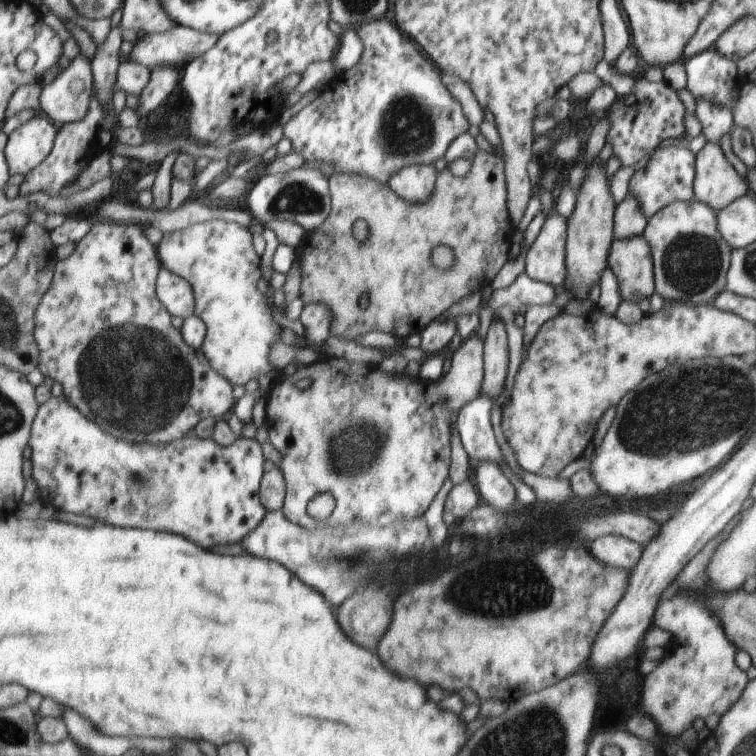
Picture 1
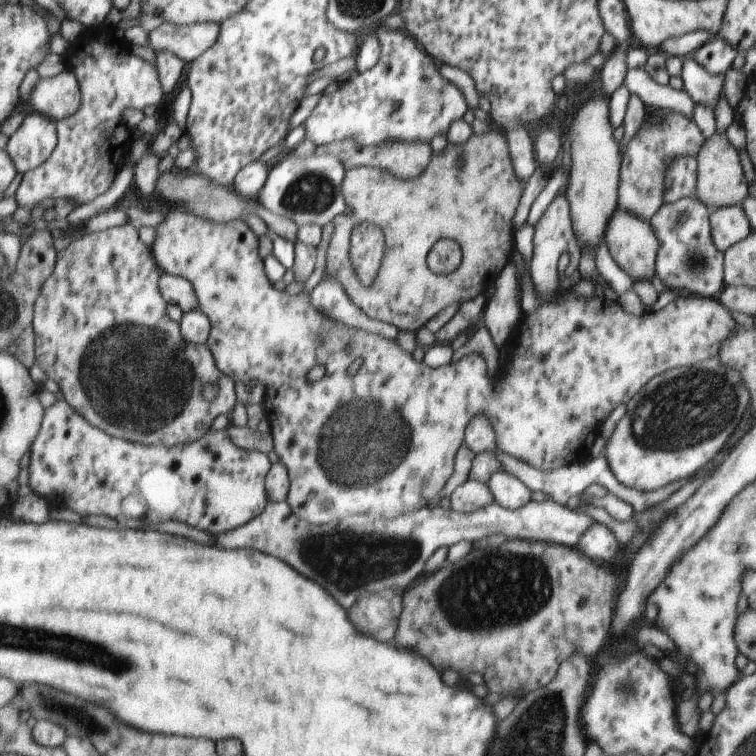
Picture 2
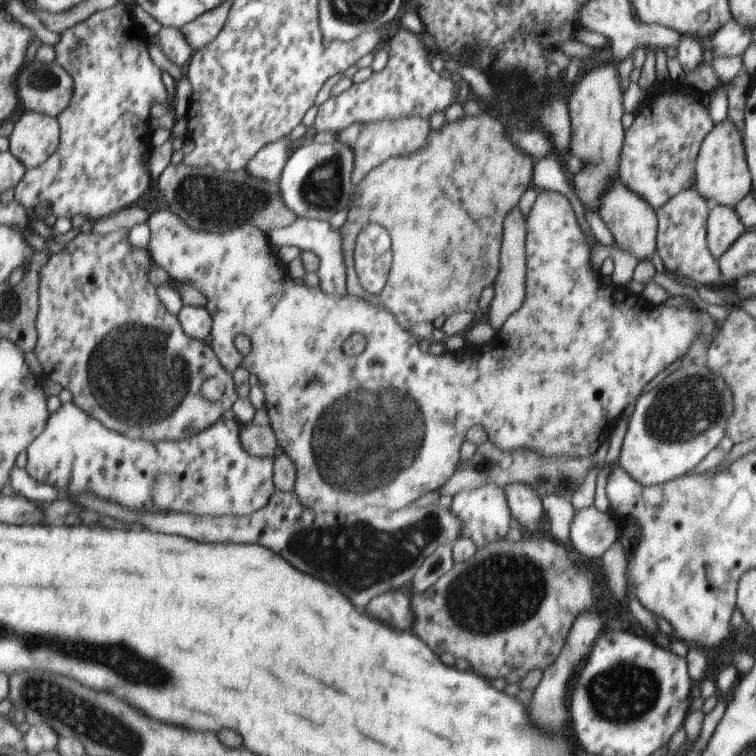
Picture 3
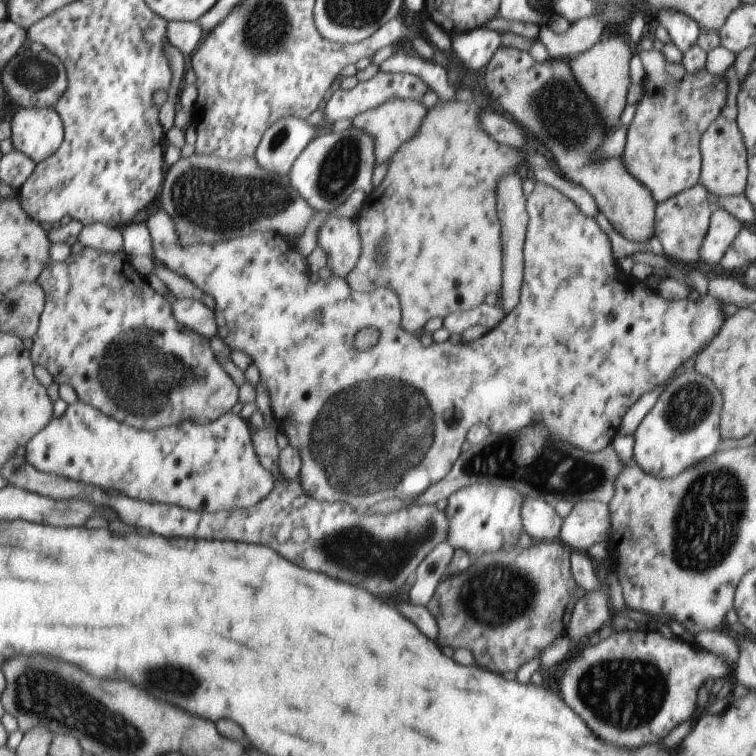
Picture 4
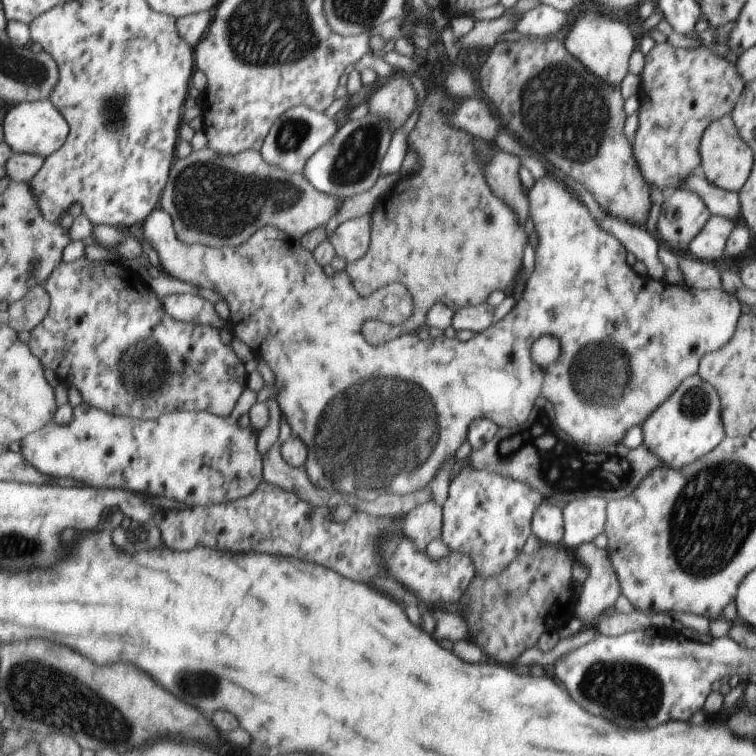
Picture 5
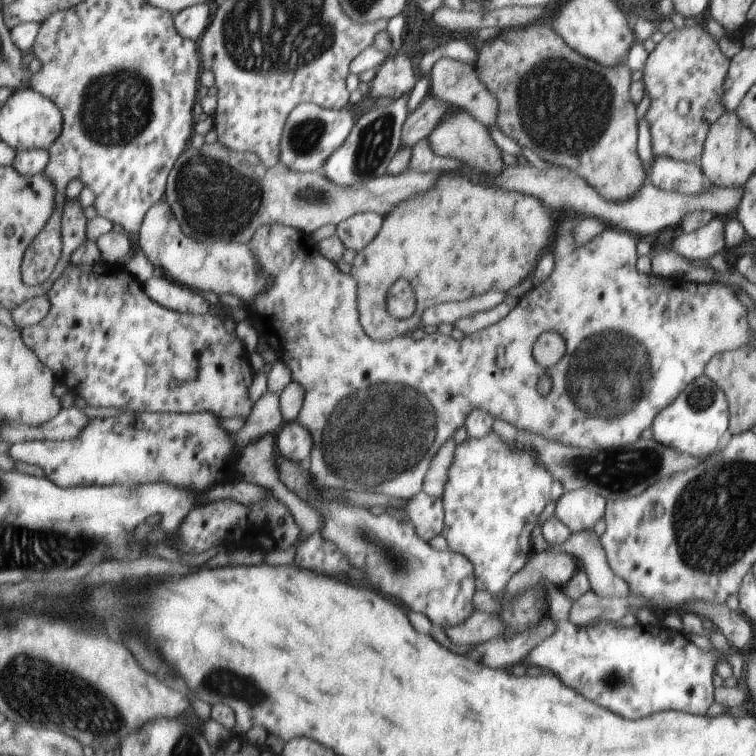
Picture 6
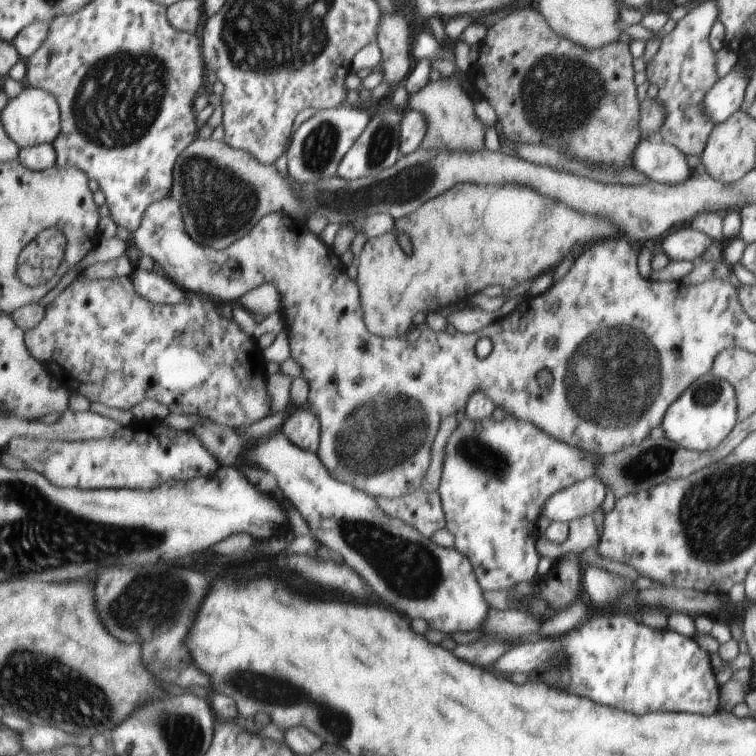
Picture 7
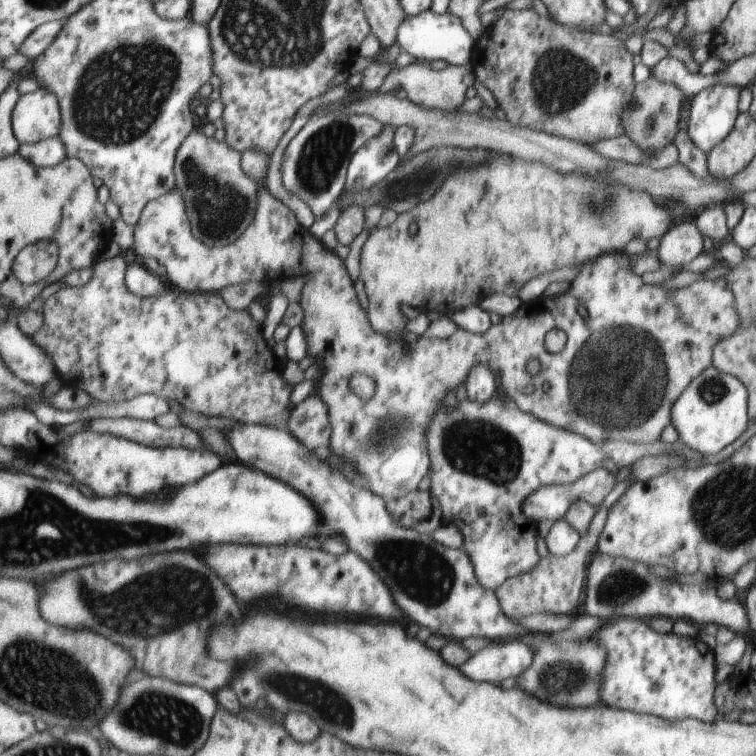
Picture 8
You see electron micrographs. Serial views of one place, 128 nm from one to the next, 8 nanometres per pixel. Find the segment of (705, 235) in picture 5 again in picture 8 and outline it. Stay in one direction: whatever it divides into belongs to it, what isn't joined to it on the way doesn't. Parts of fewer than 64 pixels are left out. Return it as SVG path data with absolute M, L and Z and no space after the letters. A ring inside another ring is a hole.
M684 221L661 236L655 253L662 265L688 264L703 252L702 237L694 221Z

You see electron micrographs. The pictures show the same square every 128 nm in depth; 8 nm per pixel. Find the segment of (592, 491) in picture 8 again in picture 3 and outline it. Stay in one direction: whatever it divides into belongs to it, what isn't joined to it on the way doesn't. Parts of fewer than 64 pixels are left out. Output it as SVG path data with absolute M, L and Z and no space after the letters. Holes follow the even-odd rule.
M592 505L573 516L569 530L570 547L581 558L600 558L619 535L618 524L609 512L600 512Z

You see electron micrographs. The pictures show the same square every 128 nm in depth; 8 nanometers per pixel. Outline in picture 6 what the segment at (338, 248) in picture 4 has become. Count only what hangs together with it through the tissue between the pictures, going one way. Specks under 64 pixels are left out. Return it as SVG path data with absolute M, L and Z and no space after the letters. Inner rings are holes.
M376 213L358 214L338 223L335 234L345 248L358 252L378 234L382 223L383 217Z

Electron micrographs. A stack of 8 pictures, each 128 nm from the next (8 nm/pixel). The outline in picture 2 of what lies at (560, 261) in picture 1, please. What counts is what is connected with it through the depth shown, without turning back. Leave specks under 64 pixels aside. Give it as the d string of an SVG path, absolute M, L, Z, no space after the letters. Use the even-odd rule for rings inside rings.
M558 193L553 198L546 212L544 212L544 215L534 226L533 255L530 260L529 272L535 288L541 292L541 296L538 297L541 305L533 314L526 314L526 316L522 316L519 319L519 327L515 332L516 349L511 354L512 363L510 365L504 364L504 368L501 369L498 375L494 376L494 380L490 378L486 361L481 354L474 353L464 356L454 364L450 363L446 366L433 369L426 366L423 361L417 362L414 360L412 354L405 352L400 346L396 345L394 339L386 340L383 336L378 336L378 334L360 331L348 327L343 323L334 322L321 312L318 312L310 304L309 296L304 295L303 292L296 296L291 296L286 294L284 290L276 290L276 286L272 288L272 284L268 282L268 278L264 274L262 258L258 254L258 238L256 238L254 231L240 219L234 219L224 224L216 224L214 221L203 219L195 214L188 214L188 212L180 212L180 210L178 212L170 212L158 225L158 238L153 246L153 251L155 252L159 267L162 267L164 272L184 277L192 283L197 296L197 308L208 317L211 324L210 334L206 343L209 344L210 352L213 352L218 368L234 381L247 384L253 380L265 386L262 409L271 426L274 449L278 455L279 462L288 469L289 494L286 502L293 509L293 513L298 518L308 521L313 525L335 524L338 521L348 521L350 518L359 515L378 517L378 519L393 519L394 517L405 515L406 513L414 512L424 507L436 507L438 505L438 496L446 482L448 482L448 479L452 476L456 453L460 445L464 443L465 428L474 415L484 413L489 418L495 430L497 449L504 451L510 456L515 456L536 470L553 471L566 465L572 465L572 462L576 462L578 458L582 460L584 456L588 457L588 450L590 450L596 434L600 432L600 426L612 414L612 410L616 406L628 404L629 400L634 395L640 394L644 390L645 384L648 384L649 380L652 380L656 375L670 369L687 367L718 356L721 344L732 337L737 331L738 324L734 321L730 311L720 304L717 298L711 299L708 297L699 297L698 295L683 294L656 312L646 311L645 314L639 317L632 315L624 316L626 318L624 320L624 326L618 328L620 334L618 336L606 336L606 326L614 326L614 322L616 322L614 320L616 316L612 316L610 310L606 310L606 298L596 296L585 299L577 297L564 298L562 294L556 292L558 290L558 274L556 274L556 270L558 270L558 262L562 258L562 252L572 252L572 270L576 270L578 268L578 262L580 262L580 247L577 243L577 236L576 233L572 234L573 222L570 208L571 206L567 197L564 194ZM644 324L646 324L646 328L644 328ZM316 364L322 364L324 366L325 375L323 379L313 384L308 384L306 382L306 374ZM352 366L358 368L354 374L350 374L350 368ZM496 378L502 378L502 380L496 380Z

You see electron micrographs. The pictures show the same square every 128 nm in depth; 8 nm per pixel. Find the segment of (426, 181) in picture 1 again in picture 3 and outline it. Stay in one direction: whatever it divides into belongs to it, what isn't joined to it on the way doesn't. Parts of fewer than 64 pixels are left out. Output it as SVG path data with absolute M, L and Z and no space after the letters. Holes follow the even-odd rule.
M420 116L408 117L389 121L384 119L377 123L353 124L352 127L339 132L337 138L342 144L348 145L353 152L353 165L351 172L351 183L357 187L358 182L368 172L392 157L409 157L417 153L427 141L430 125L428 119Z

